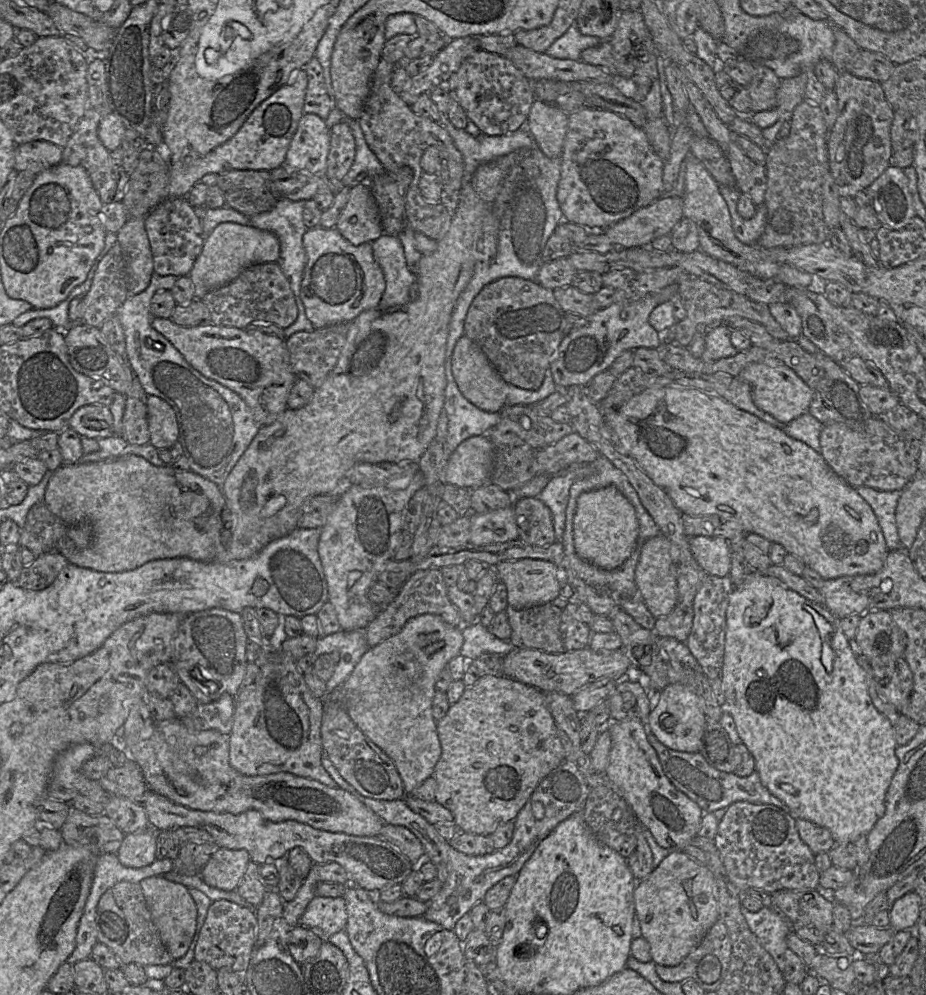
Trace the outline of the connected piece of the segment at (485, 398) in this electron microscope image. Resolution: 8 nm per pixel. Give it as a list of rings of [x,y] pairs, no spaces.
[[[467,335],[456,342],[452,353],[452,373],[462,395],[479,409],[498,413],[506,406],[508,383],[491,364],[482,349]]]

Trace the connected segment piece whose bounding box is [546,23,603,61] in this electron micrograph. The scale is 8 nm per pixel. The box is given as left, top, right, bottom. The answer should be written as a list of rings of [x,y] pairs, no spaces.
[[[574,23],[546,53],[553,58],[579,61],[582,51],[597,46],[602,41],[598,37],[581,34],[577,23]]]

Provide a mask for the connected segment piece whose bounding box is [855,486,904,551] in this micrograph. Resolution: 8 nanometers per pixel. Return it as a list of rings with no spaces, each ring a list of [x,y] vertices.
[[[855,487],[871,506],[877,517],[889,551],[904,549],[896,525],[895,511],[902,491],[881,491],[870,487]]]

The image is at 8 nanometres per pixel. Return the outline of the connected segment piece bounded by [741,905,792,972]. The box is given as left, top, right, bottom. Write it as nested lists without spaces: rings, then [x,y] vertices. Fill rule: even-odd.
[[[741,905],[741,912],[759,943],[783,972],[784,953],[788,949],[786,937],[792,931],[789,919],[773,907],[767,906],[757,912],[751,912]]]

